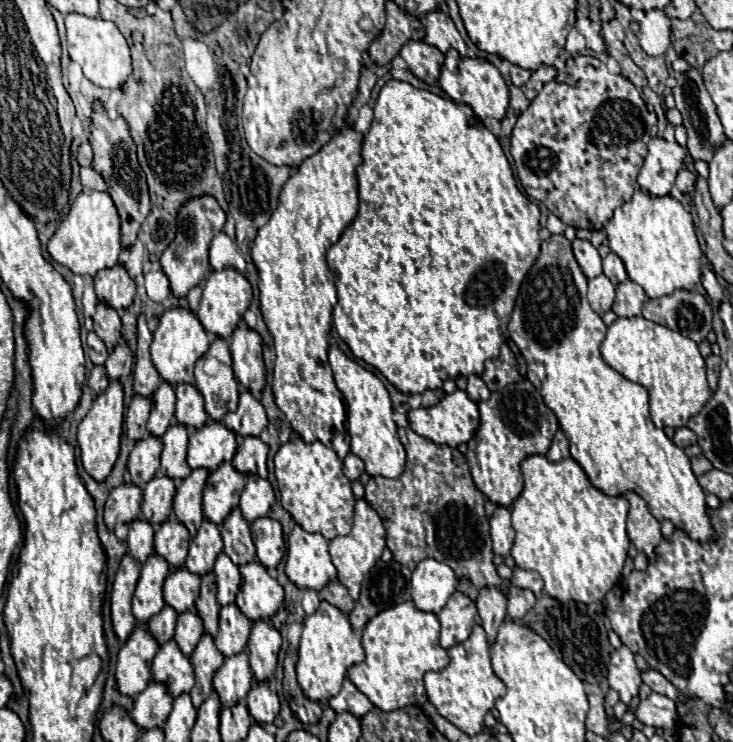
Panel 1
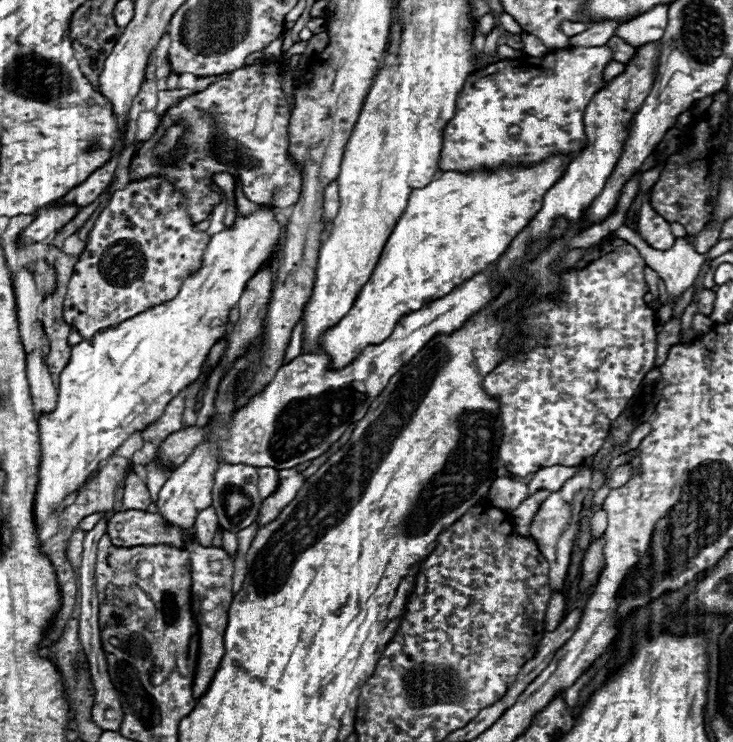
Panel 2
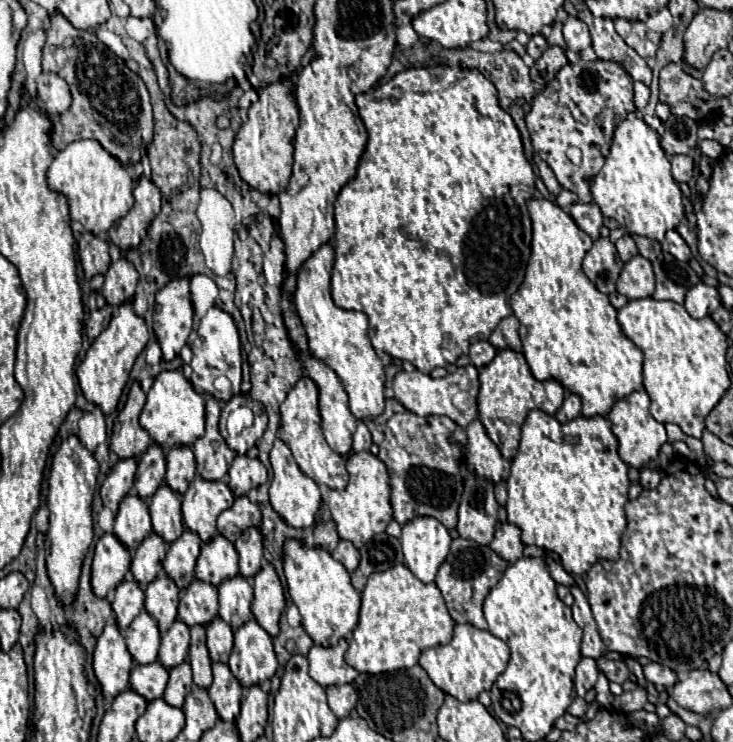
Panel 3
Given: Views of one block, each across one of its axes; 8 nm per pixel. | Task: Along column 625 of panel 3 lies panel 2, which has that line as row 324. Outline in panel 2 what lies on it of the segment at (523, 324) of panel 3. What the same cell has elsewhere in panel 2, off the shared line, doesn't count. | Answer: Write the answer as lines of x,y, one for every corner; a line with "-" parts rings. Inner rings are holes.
552,156
546,162
530,168
502,168
496,174
472,172
466,176
458,172
444,172
438,174
438,178
428,186
414,190
408,198
406,210
398,218
390,238
384,244
370,280
362,286
350,312
320,336
320,350
330,356
328,368
340,370
352,364
360,356
364,346
384,342
384,338
392,334
396,322
402,316
408,316
424,308
428,302
450,294
456,286
462,286
466,280
484,272
492,262
496,262
510,246
512,238
520,230
524,230
528,222
540,212
546,190
550,190
564,172
560,160
568,162
568,158
564,156

